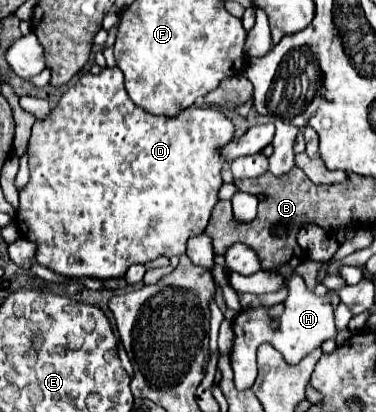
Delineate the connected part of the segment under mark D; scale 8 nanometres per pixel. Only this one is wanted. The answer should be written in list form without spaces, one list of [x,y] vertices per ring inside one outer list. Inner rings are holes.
[[[106,67],[98,75],[82,75],[80,81],[70,87],[62,99],[54,105],[50,115],[42,121],[38,119],[32,127],[32,137],[28,145],[28,165],[30,165],[30,181],[20,191],[20,207],[16,213],[16,225],[20,233],[38,243],[36,261],[40,265],[50,267],[52,271],[68,277],[96,277],[96,279],[112,279],[112,277],[124,277],[126,269],[134,263],[148,263],[160,255],[172,257],[172,255],[184,255],[186,243],[190,237],[202,233],[210,221],[212,209],[218,203],[218,191],[222,187],[222,171],[230,167],[230,163],[220,155],[220,149],[228,145],[234,139],[234,125],[232,121],[212,107],[196,107],[182,109],[178,117],[158,117],[150,115],[144,109],[138,109],[134,101],[130,101],[126,89],[124,89],[124,75],[118,67]]]

